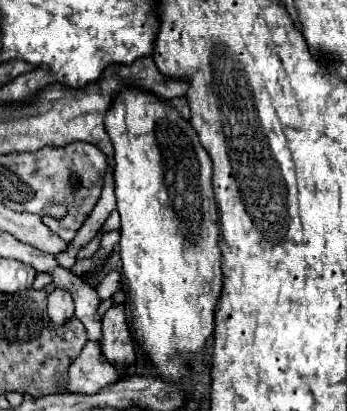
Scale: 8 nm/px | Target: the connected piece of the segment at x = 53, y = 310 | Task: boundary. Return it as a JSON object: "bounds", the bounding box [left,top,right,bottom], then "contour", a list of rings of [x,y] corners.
{"bounds":[48,290,74,324],"contour":[[[54,290],[48,296],[48,314],[54,324],[64,324],[68,318],[74,316],[74,300],[66,290]]]}

